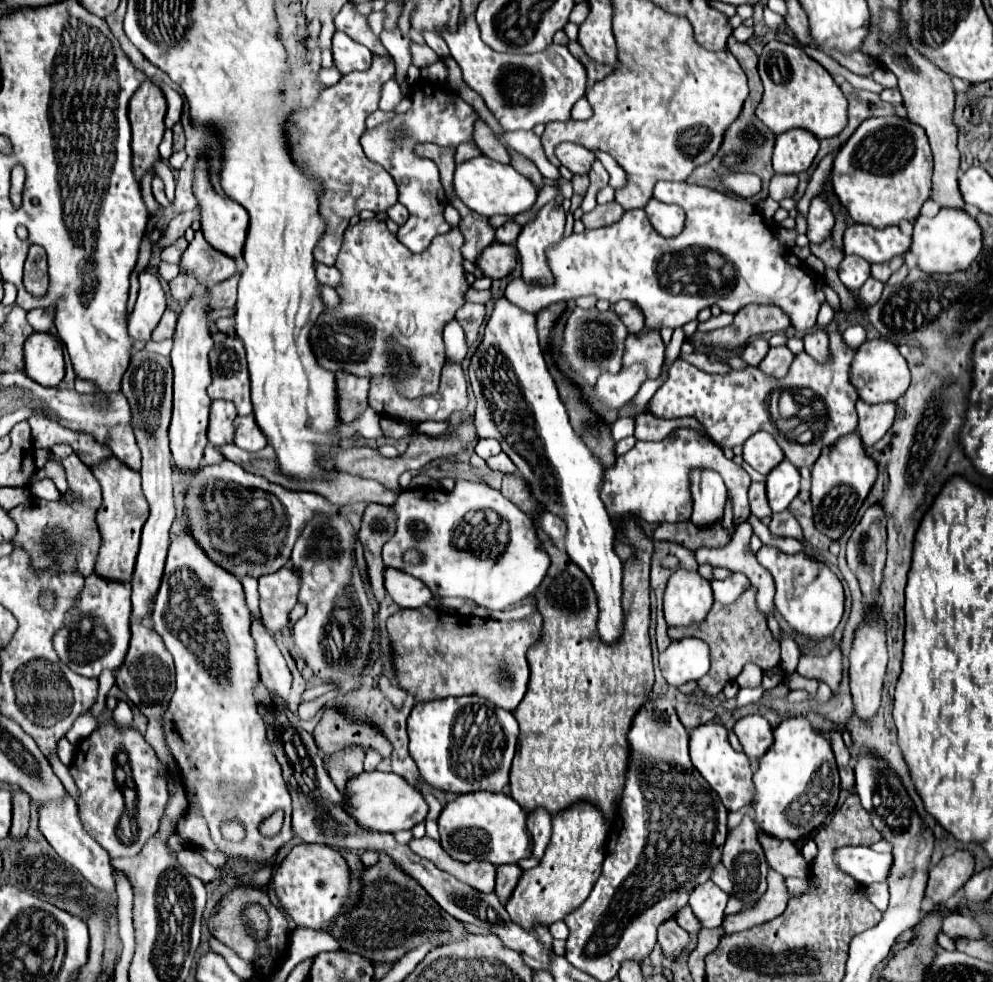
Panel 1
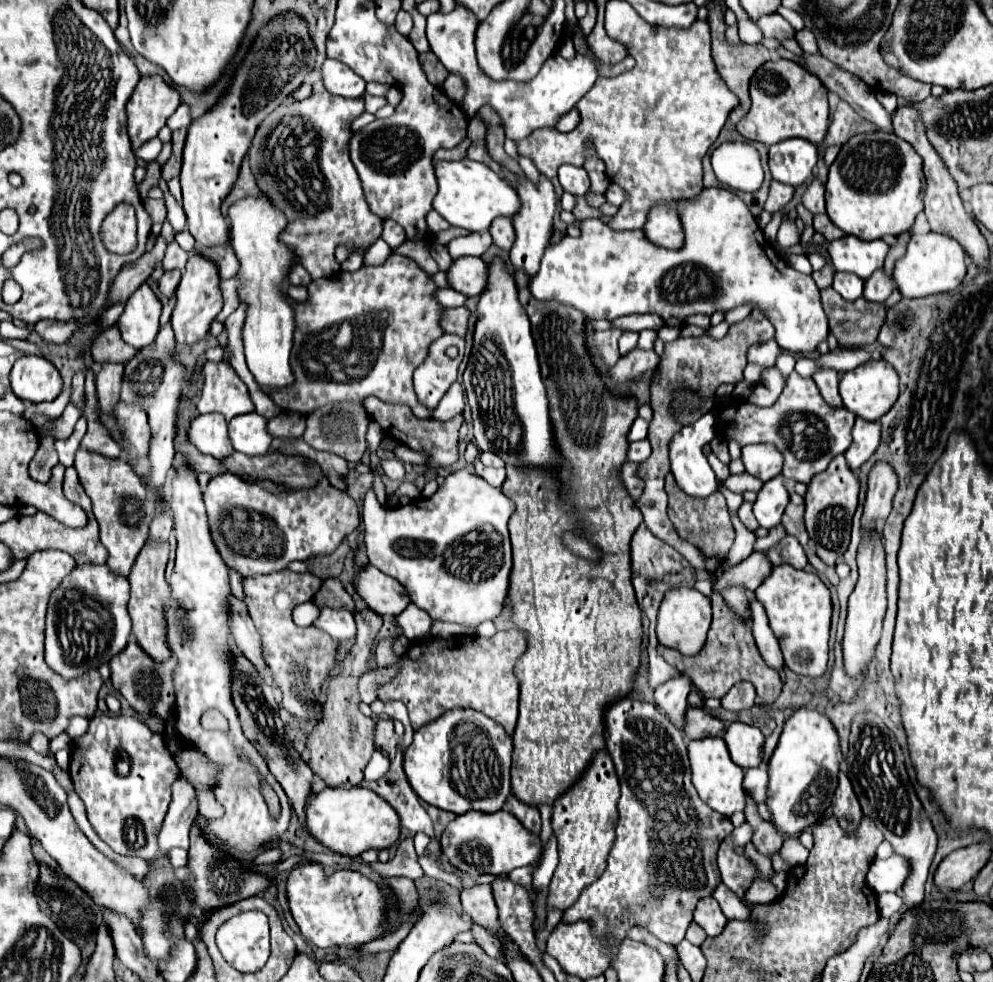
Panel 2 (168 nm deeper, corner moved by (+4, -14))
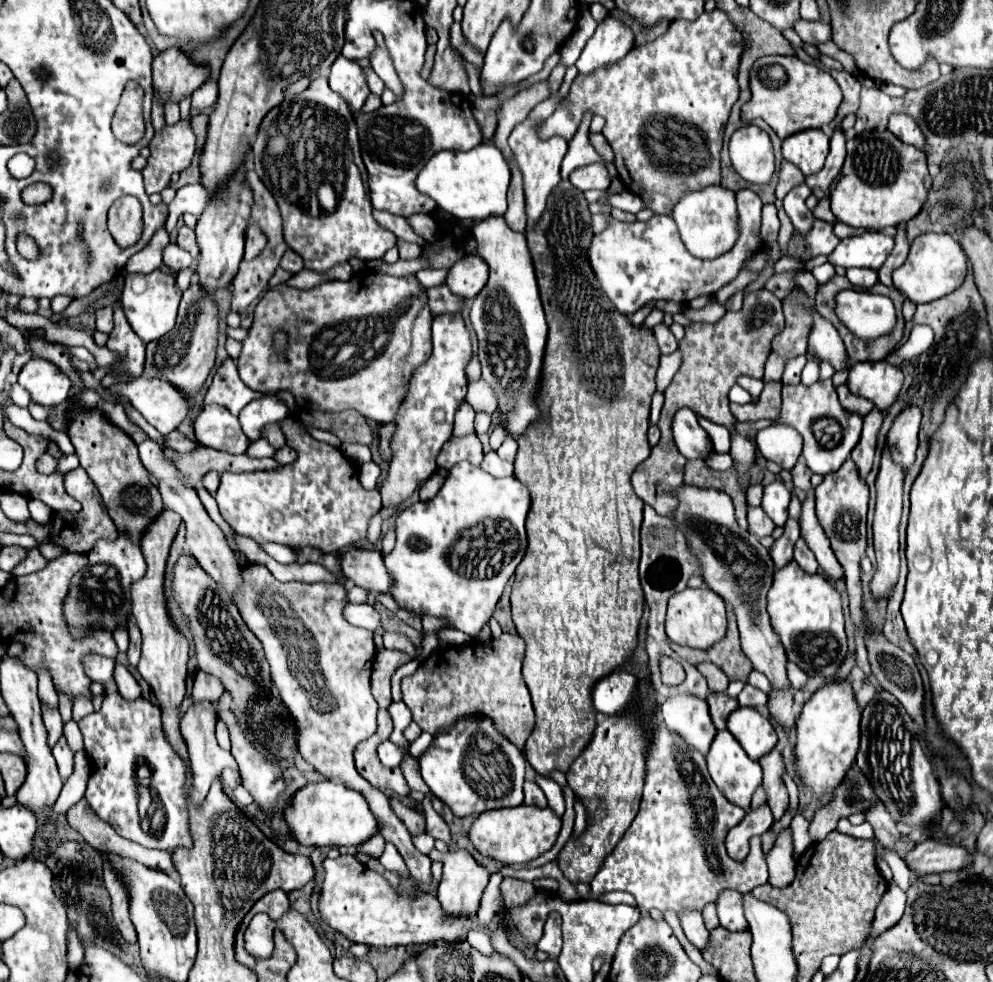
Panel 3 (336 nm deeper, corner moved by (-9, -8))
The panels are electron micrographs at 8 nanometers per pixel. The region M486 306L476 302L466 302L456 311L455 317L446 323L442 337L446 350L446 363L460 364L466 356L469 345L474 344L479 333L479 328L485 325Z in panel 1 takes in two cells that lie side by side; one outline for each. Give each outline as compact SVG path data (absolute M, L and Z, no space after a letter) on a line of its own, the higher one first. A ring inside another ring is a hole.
M466 302L456 311L454 319L461 325L468 344L472 345L477 339L479 328L485 325L486 306L476 302Z
M453 318L452 321L446 323L442 337L446 350L446 363L460 364L466 356L469 344L461 325L456 319Z

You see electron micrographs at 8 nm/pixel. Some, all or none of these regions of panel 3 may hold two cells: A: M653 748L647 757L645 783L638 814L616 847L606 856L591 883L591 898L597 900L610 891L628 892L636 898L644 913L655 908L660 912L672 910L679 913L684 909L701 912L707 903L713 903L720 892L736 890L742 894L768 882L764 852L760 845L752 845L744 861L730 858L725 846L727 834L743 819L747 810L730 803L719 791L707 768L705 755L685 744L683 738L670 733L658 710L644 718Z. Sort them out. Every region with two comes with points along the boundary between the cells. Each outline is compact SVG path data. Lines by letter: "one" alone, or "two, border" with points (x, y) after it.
A: one

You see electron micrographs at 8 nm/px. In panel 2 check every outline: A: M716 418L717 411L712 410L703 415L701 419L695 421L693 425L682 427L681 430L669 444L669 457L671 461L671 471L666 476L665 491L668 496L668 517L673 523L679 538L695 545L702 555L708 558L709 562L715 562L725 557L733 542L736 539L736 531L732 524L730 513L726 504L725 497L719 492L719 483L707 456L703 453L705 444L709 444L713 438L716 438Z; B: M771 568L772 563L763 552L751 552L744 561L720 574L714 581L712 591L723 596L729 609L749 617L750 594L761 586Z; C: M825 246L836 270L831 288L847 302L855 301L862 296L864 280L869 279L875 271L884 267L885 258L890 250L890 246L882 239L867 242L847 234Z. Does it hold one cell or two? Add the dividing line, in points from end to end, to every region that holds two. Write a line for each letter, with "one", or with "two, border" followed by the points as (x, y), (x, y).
A: two, border (670, 471), (676, 484), (689, 496), (702, 499), (718, 491)
B: two, border (719, 593), (728, 585), (738, 585), (750, 593)
C: two, border (836, 272), (847, 271), (856, 274), (863, 280)

